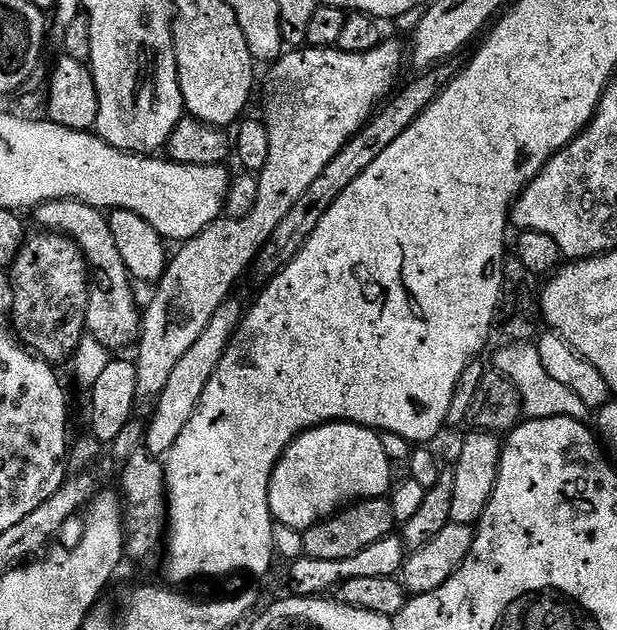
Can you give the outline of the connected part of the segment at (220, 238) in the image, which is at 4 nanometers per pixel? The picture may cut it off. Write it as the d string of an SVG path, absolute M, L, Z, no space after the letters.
M387 39L380 42L372 51L349 53L337 47L333 49L311 49L298 47L293 51L283 52L277 61L269 66L270 74L266 77L266 114L264 120L268 131L268 163L264 163L261 173L257 174L260 192L256 198L256 207L244 219L232 219L221 216L204 231L197 233L191 241L185 242L178 254L169 258L166 270L161 279L156 282L158 289L150 306L145 306L140 317L140 336L136 341L136 395L139 402L157 402L158 396L164 391L168 379L176 363L192 348L192 343L204 335L204 327L216 315L225 301L231 300L234 284L258 260L258 253L266 241L276 231L277 225L292 211L296 199L312 187L312 183L320 176L320 171L336 159L336 155L352 140L367 121L374 116L376 110L395 92L399 84L398 72L404 65L404 49Z

